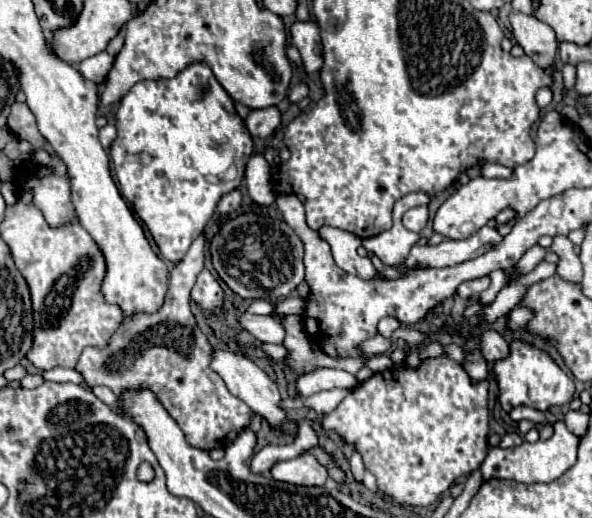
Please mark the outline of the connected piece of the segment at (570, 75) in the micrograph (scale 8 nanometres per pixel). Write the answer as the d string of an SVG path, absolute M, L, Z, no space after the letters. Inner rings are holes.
M564 64L564 68L562 68L562 76L565 89L572 89L576 82L576 66L572 66L572 64Z

